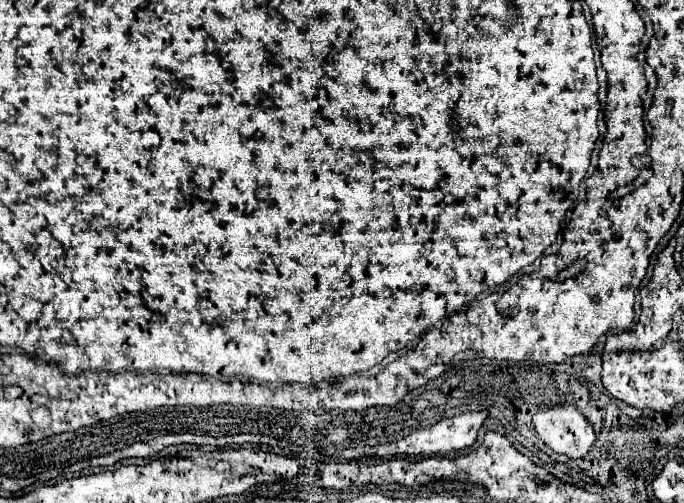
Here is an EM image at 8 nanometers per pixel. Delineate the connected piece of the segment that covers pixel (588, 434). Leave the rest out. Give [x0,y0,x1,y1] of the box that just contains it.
[532,404,598,460]

